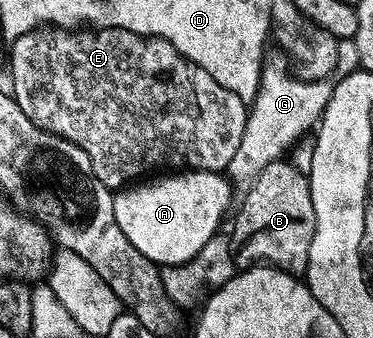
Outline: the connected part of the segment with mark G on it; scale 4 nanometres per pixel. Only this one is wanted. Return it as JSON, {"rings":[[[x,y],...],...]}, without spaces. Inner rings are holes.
{"rings":[[[273,47],[265,53],[261,63],[258,90],[251,101],[238,148],[229,162],[230,170],[248,170],[250,174],[255,174],[266,164],[277,161],[287,146],[302,132],[319,123],[332,95],[333,81],[328,78],[299,79],[290,73],[289,68],[287,55],[279,47]]]}

